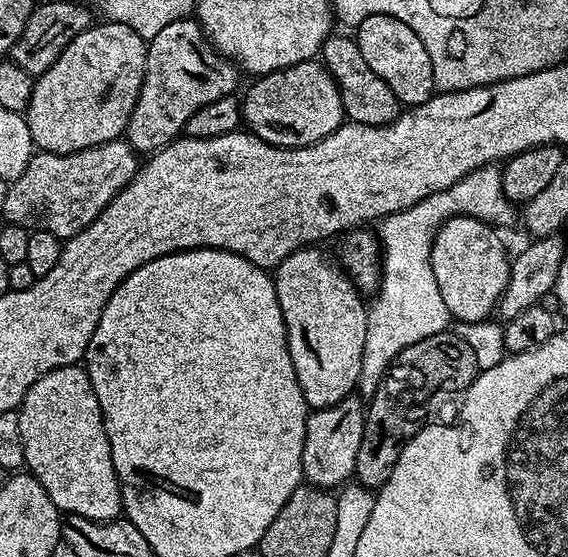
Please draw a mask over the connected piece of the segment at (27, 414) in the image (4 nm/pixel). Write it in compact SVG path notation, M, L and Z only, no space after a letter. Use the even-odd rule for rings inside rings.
M84 366L56 367L54 371L39 377L39 381L27 389L17 416L28 474L37 478L43 489L47 489L47 497L51 497L58 511L100 523L108 523L122 514L121 482L117 479L115 465L111 461L111 445L107 441L99 397L95 397L95 389Z

